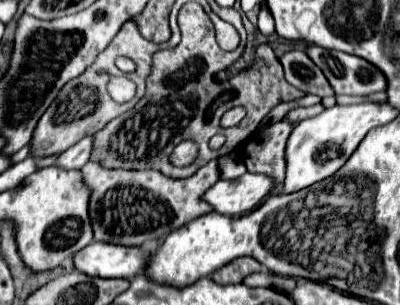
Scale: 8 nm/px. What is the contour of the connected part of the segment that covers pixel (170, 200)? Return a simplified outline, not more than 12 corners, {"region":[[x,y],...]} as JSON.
{"region":[[213,159],[187,179],[89,161],[95,241],[141,245],[213,207]]}

